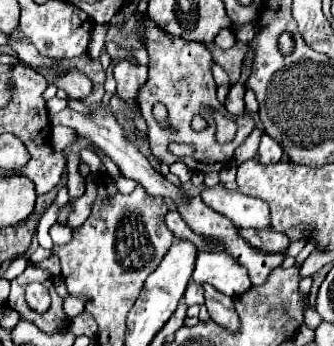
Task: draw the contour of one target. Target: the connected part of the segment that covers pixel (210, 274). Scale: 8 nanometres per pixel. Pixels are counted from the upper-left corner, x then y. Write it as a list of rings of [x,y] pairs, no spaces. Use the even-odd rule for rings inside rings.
[[[207,248],[199,250],[193,280],[197,284],[207,282],[231,298],[235,298],[235,296],[247,292],[247,288],[251,288],[251,280],[247,276],[245,268],[235,264],[235,260],[231,260],[231,256],[227,256],[225,252],[219,252],[219,250],[215,252],[215,250],[207,250]]]

